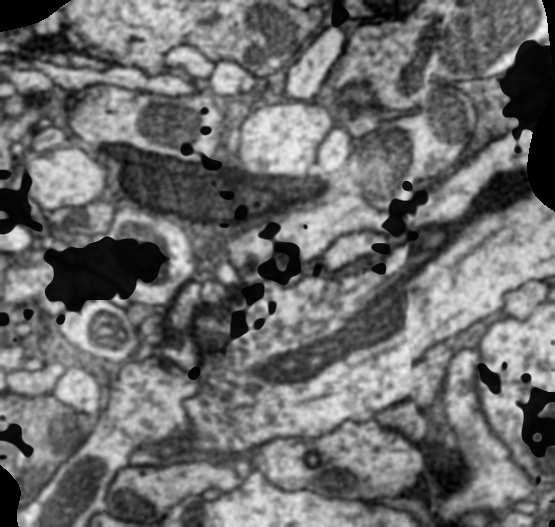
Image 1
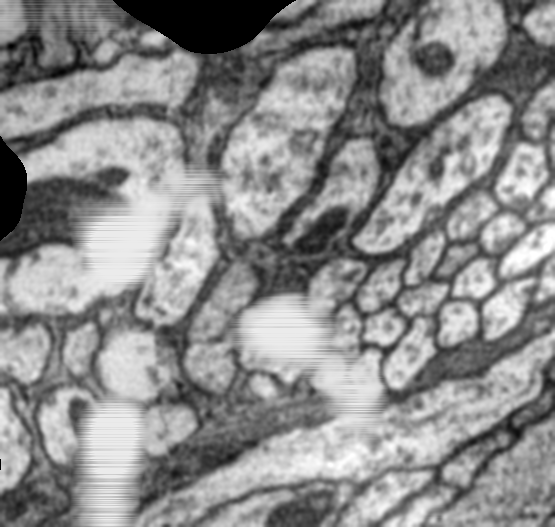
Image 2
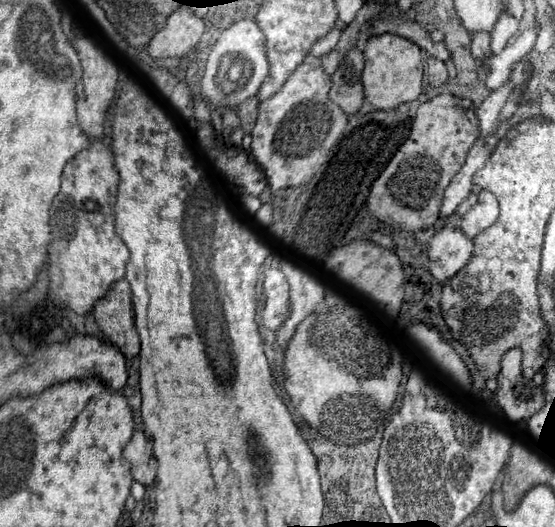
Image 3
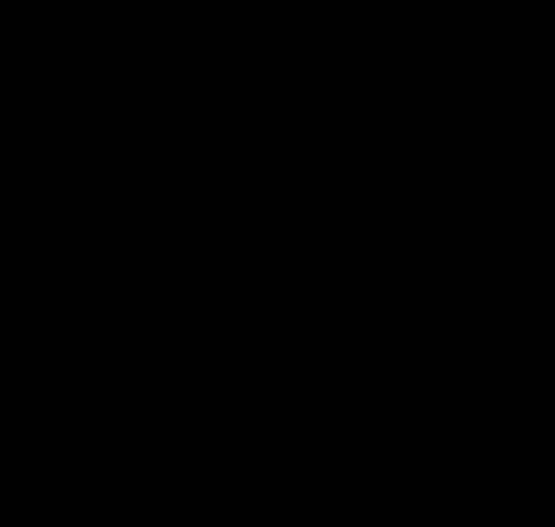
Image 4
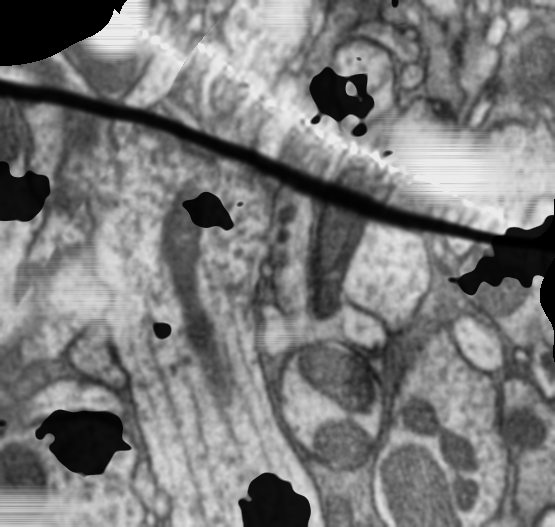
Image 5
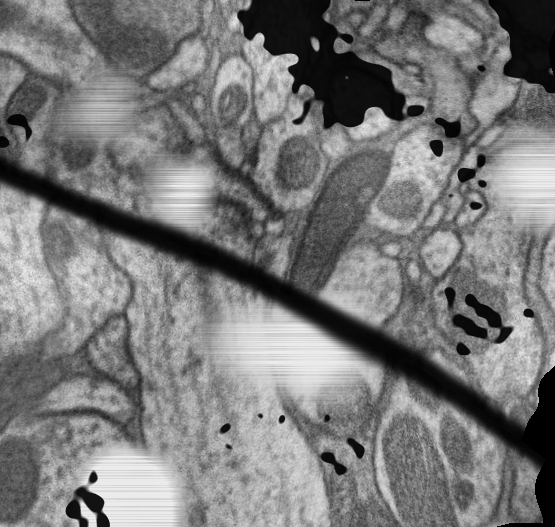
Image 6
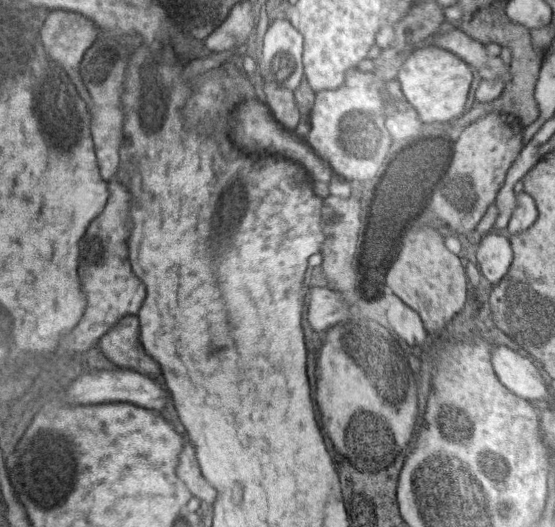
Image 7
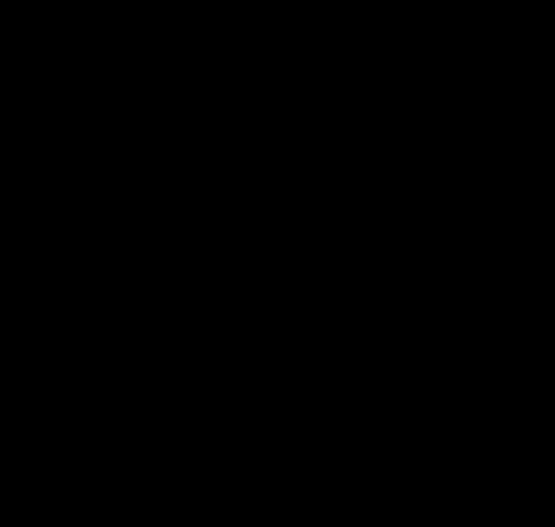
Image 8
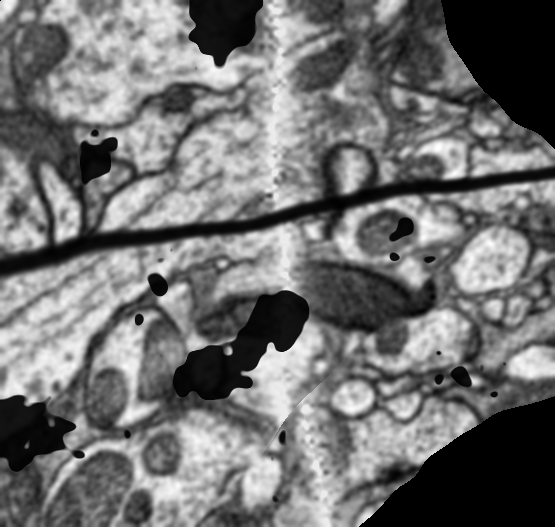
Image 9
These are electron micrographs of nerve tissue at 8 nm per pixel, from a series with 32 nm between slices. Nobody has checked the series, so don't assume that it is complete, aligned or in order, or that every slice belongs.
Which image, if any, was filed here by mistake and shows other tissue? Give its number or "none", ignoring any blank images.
2

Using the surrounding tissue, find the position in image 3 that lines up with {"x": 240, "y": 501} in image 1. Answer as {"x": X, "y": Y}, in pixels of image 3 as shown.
{"x": 65, "y": 118}

